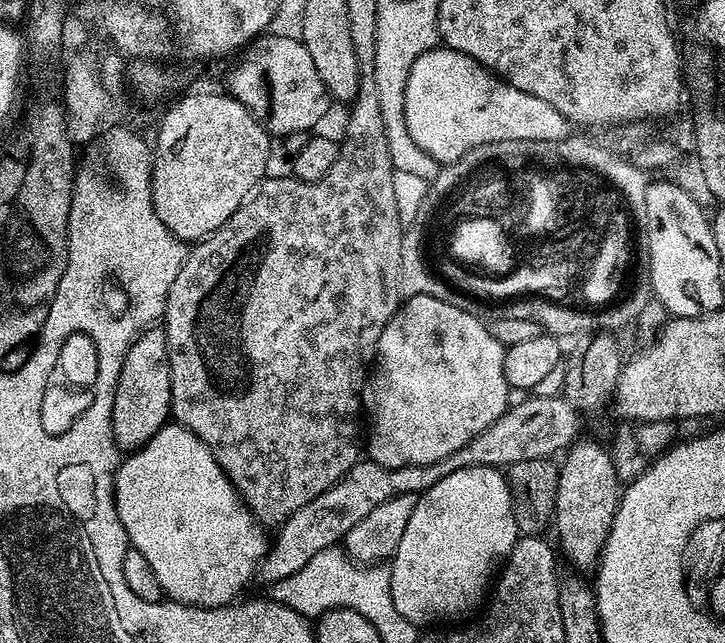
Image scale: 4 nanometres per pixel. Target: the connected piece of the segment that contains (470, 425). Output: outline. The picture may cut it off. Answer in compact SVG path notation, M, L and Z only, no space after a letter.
M408 296L401 303L400 307L386 322L382 330L382 338L376 347L376 358L369 371L368 379L364 381L364 391L362 393L362 408L366 413L366 420L372 425L366 428L366 456L376 464L381 464L387 468L401 468L402 466L422 466L430 462L438 462L438 458L446 458L446 454L454 454L458 446L466 446L474 434L482 434L486 426L490 426L505 410L510 407L510 389L506 382L504 373L504 350L503 344L490 334L488 324L483 320L474 318L474 314L466 314L466 310L458 310L458 306L452 304L451 299L439 300L433 296Z

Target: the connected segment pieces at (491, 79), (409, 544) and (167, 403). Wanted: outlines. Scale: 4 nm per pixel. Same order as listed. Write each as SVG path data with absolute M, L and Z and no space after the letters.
M437 46L426 54L422 54L410 66L410 76L406 82L406 98L404 99L404 117L410 130L410 138L426 150L441 166L452 164L462 154L490 142L503 140L561 140L570 134L570 122L554 106L542 102L542 98L534 98L534 94L526 94L505 80L501 80L494 72L488 71L472 56L455 52L447 46Z
M466 466L462 470L454 470L454 474L446 474L442 482L420 493L414 514L410 514L410 522L406 522L402 542L398 542L396 552L390 558L390 594L394 598L394 606L398 606L398 614L417 626L440 626L443 620L470 615L472 608L485 603L490 581L517 539L510 486L507 475L501 469Z
M149 330L143 332L130 346L116 383L112 429L117 449L141 448L147 440L154 438L154 434L158 434L160 428L169 423L171 410L168 343L163 331Z

